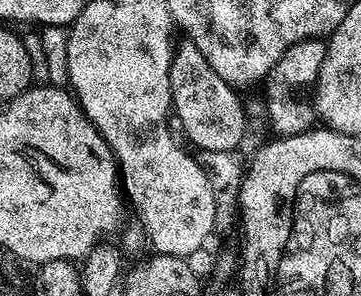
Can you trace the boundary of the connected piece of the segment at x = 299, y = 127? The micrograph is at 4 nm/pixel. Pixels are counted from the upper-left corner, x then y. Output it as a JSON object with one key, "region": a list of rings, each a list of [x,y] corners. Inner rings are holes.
{"region":[[[322,38],[297,41],[297,45],[289,45],[289,49],[281,53],[281,61],[277,61],[277,65],[273,65],[273,69],[267,75],[267,116],[269,123],[279,130],[276,132],[280,136],[300,135],[303,131],[310,131],[316,126],[314,98],[326,52],[327,45]]]}

